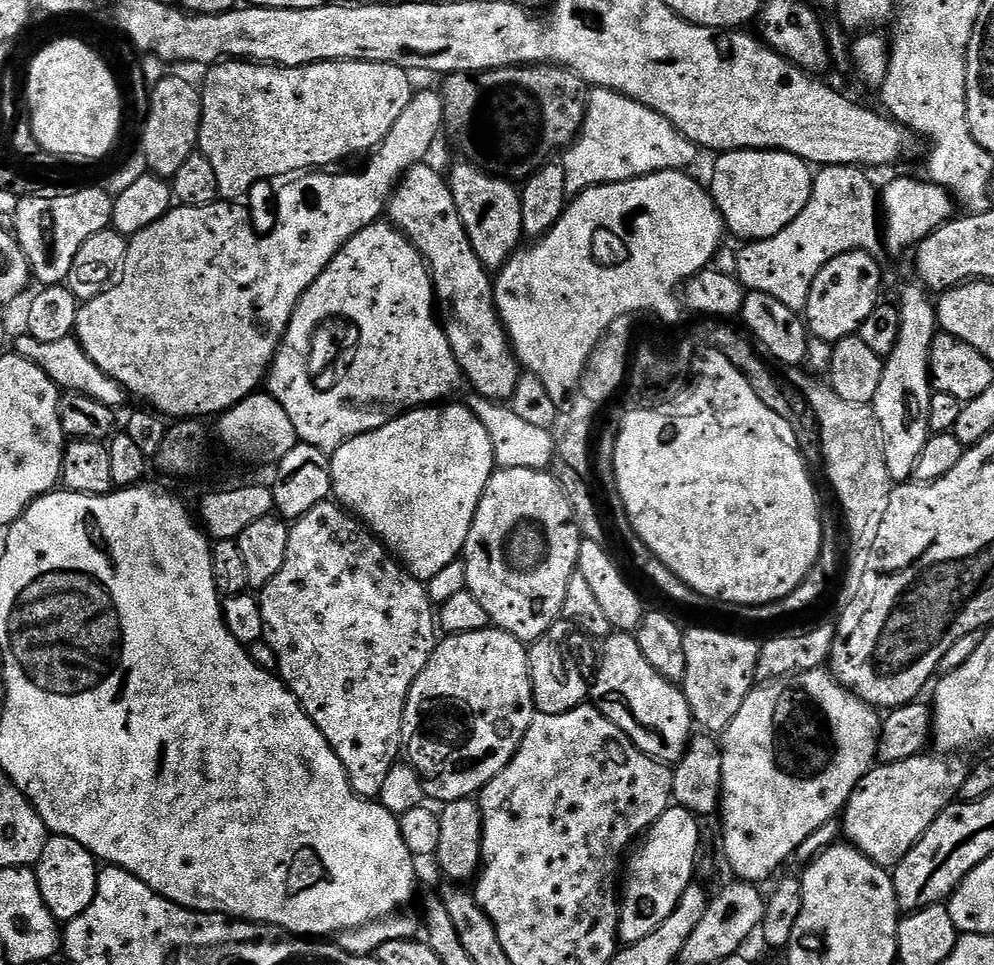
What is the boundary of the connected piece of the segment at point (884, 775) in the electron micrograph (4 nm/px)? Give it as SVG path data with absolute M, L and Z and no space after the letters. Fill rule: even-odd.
M921 754L902 762L880 764L864 775L842 813L842 832L847 843L865 852L875 864L891 869L960 796L970 764L960 754Z

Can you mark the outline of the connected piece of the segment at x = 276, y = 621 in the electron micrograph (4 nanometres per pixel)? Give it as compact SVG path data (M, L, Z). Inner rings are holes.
M325 502L314 506L289 527L290 542L286 550L286 562L282 562L282 570L274 574L274 578L259 593L258 599L262 618L264 619L264 639L274 650L278 658L278 675L284 684L298 698L304 713L322 730L322 734L330 742L334 754L346 766L352 789L360 796L379 797L382 786L386 783L386 774L398 763L402 756L404 743L404 711L410 690L422 674L424 667L430 662L432 652L438 643L438 616L434 611L432 599L428 597L427 587L417 580L387 547L355 515L349 514L339 503Z

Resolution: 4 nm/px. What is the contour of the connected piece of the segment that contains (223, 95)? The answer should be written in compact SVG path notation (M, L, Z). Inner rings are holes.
M327 60L321 64L307 64L305 68L286 68L277 71L276 80L280 83L280 93L277 96L268 96L260 100L260 71L261 65L256 62L220 62L207 69L208 77L204 80L204 88L200 92L200 138L198 141L199 155L204 156L214 166L214 178L218 178L218 190L225 201L236 202L244 196L259 180L272 180L275 176L288 178L293 174L304 174L309 170L324 170L328 164L336 164L355 152L368 152L380 147L384 139L390 134L394 122L398 122L398 114L410 106L410 98L414 91L412 80L405 69L397 64L375 64L365 60Z

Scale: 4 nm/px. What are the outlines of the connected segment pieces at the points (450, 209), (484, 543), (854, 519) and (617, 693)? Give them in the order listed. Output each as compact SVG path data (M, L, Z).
M421 162L404 173L388 202L387 219L409 237L418 251L424 255L424 262L432 274L432 287L436 290L438 308L446 325L452 353L460 364L461 373L466 377L467 383L469 380L476 387L475 395L485 396L493 402L511 401L522 375L522 364L514 351L510 333L504 327L500 312L496 309L493 277L491 275L488 277L489 269L480 261L476 247L472 245L466 234L466 226L462 222L447 179L443 175L439 176L434 169L427 168L428 166L427 163Z
M501 468L492 473L478 502L470 534L464 543L462 559L466 566L467 591L482 602L489 621L495 627L525 642L535 642L546 635L561 619L566 602L566 586L580 562L582 528L576 525L578 513L573 501L560 487L551 471Z
M796 370L791 387L804 391L803 399L814 410L820 423L820 451L823 467L828 467L828 480L844 507L844 520L852 532L871 533L882 522L890 502L894 483L887 470L882 426L871 404L846 402L827 383L815 375Z
M613 631L612 635L603 641L603 644L604 653L599 653L594 683L590 688L591 699L598 705L602 715L610 718L614 726L618 726L632 739L634 746L638 746L638 750L642 750L654 760L659 760L661 764L669 766L679 764L681 758L684 757L684 751L688 748L688 741L694 735L692 710L688 705L688 699L684 697L683 687L677 686L662 674L658 674L658 670L654 670L650 662L646 662L633 633Z

